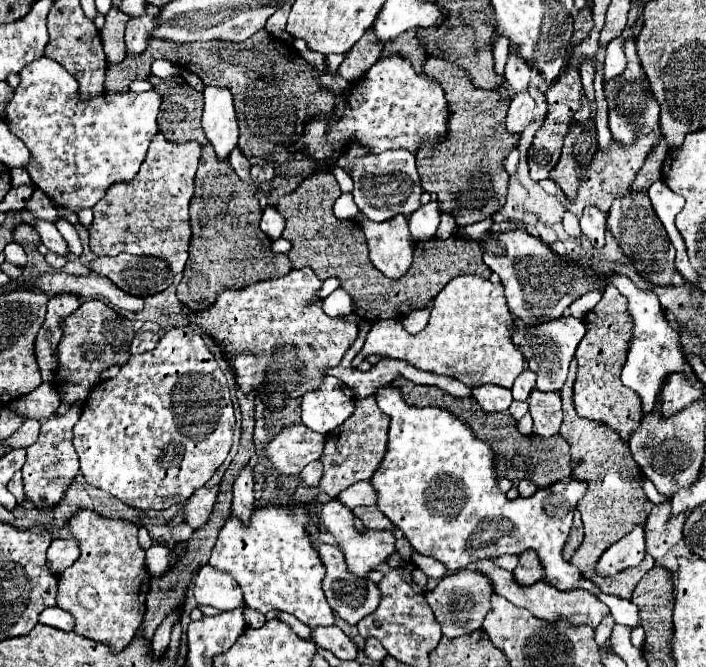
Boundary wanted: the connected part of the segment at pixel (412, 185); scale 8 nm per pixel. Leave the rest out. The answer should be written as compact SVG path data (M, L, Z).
M386 150L382 154L366 154L350 158L342 154L340 160L350 164L350 176L354 180L354 198L358 198L358 208L374 222L388 220L396 214L412 214L420 206L420 178L416 172L416 154L410 150Z

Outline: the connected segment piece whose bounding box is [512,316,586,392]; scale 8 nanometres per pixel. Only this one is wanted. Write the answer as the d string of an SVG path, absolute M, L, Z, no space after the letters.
M560 318L560 320L554 320L554 322L546 322L546 324L540 324L540 326L534 326L534 328L524 328L522 324L514 322L516 328L512 332L512 338L514 338L514 344L520 346L522 354L526 356L528 360L528 366L538 374L538 382L536 382L536 388L542 390L542 392L556 392L562 388L562 384L566 382L566 376L568 376L568 364L576 352L576 346L580 344L586 328L584 328L584 322L578 320L578 318Z

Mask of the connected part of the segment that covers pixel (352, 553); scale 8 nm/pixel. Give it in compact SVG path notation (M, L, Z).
M332 498L326 504L322 504L322 510L320 510L318 516L320 516L320 522L326 528L326 532L330 532L332 538L336 540L336 544L340 546L340 550L342 550L342 554L346 558L348 570L358 578L368 578L368 574L378 564L384 564L396 552L396 546L394 546L396 538L394 538L394 534L390 530L372 530L372 528L358 530L354 512L350 508L346 508L346 506L342 506L342 502L338 502L338 498Z

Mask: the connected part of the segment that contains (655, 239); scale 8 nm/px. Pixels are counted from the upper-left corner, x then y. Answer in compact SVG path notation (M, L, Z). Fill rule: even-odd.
M628 192L616 198L608 212L608 230L616 238L620 250L628 256L628 262L636 268L640 278L656 286L672 286L674 268L674 246L668 242L662 222L658 222L646 192Z

